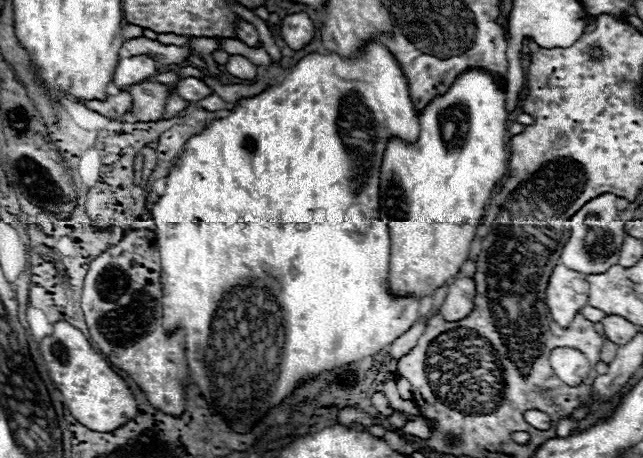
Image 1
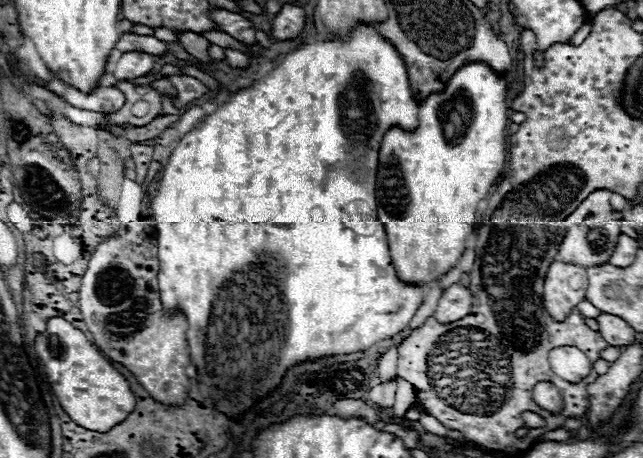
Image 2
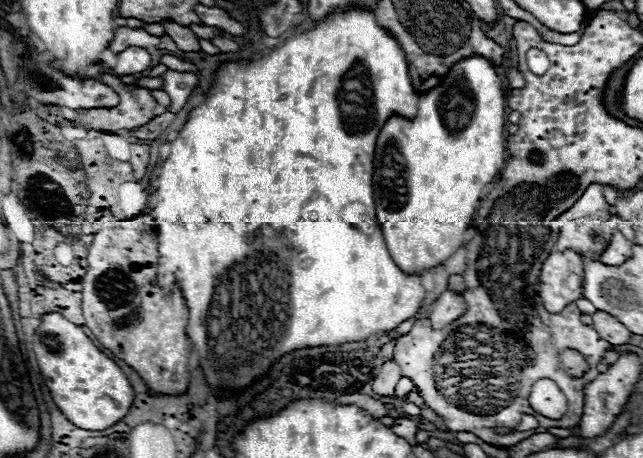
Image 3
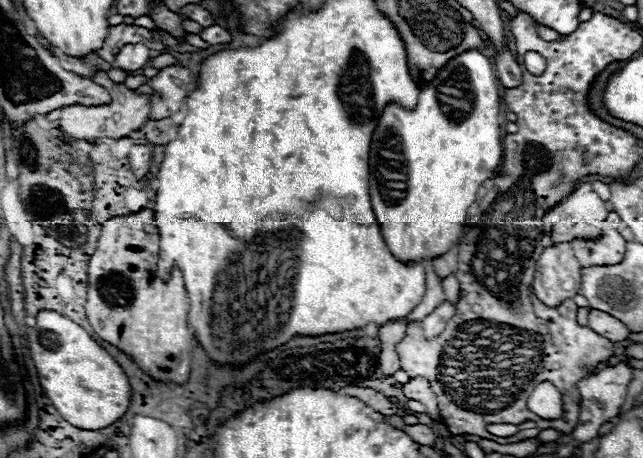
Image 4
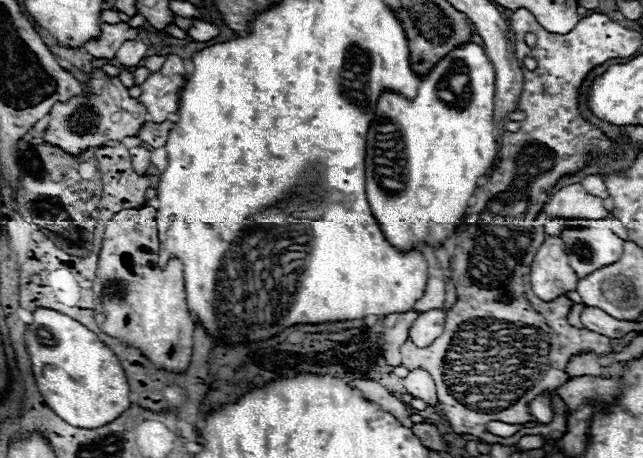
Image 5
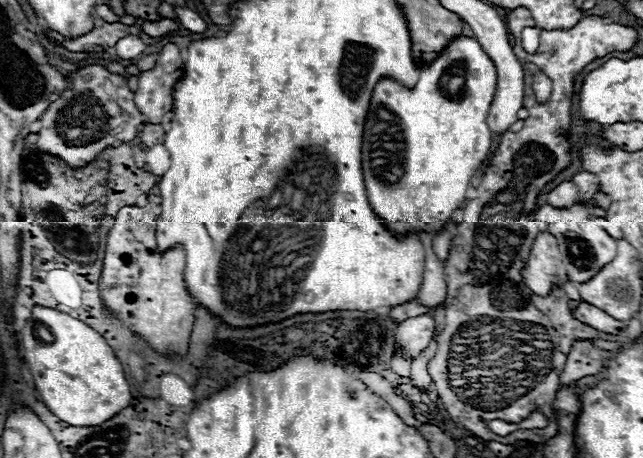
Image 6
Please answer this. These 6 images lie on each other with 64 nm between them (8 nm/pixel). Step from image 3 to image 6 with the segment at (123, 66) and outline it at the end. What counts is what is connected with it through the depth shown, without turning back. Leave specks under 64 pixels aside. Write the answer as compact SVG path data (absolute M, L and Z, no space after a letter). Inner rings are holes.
M126 36L126 38L122 38L122 40L114 46L118 58L128 60L128 62L136 60L136 58L144 52L144 48L146 48L144 42L142 42L140 38L136 38L136 36Z

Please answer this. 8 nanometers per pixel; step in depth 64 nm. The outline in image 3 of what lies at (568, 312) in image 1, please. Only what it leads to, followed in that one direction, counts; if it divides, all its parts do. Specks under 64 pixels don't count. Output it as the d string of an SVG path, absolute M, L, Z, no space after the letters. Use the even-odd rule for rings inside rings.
M568 250L564 254L552 252L540 272L538 294L544 308L552 314L560 314L568 304L582 298L584 290L584 262Z

